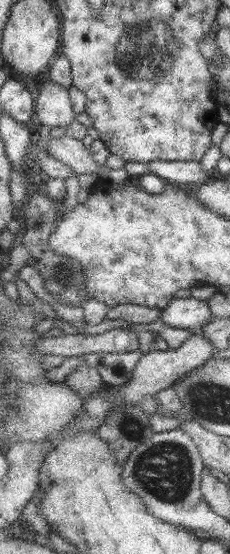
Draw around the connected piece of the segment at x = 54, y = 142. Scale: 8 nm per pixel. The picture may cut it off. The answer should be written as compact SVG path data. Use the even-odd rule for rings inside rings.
M65 134L60 139L51 137L48 140L48 151L58 160L72 167L77 174L94 174L106 166L100 164L90 148L86 148L81 140Z

